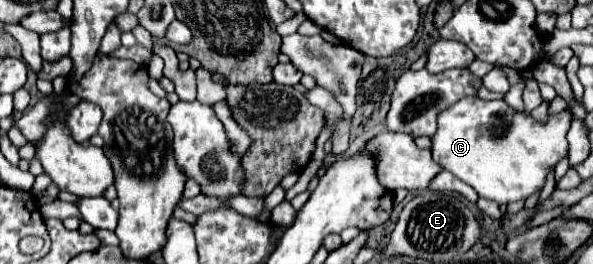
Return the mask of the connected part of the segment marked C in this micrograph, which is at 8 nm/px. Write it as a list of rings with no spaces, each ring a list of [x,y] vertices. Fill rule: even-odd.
[[[466,96],[438,116],[438,130],[432,138],[432,156],[434,160],[448,172],[452,172],[462,182],[470,184],[480,198],[510,204],[518,200],[526,200],[532,194],[540,192],[546,184],[548,174],[556,168],[556,164],[568,154],[566,134],[570,130],[572,116],[566,110],[558,114],[548,112],[548,122],[538,122],[532,114],[520,112],[506,104],[504,100],[482,100],[478,96]]]

